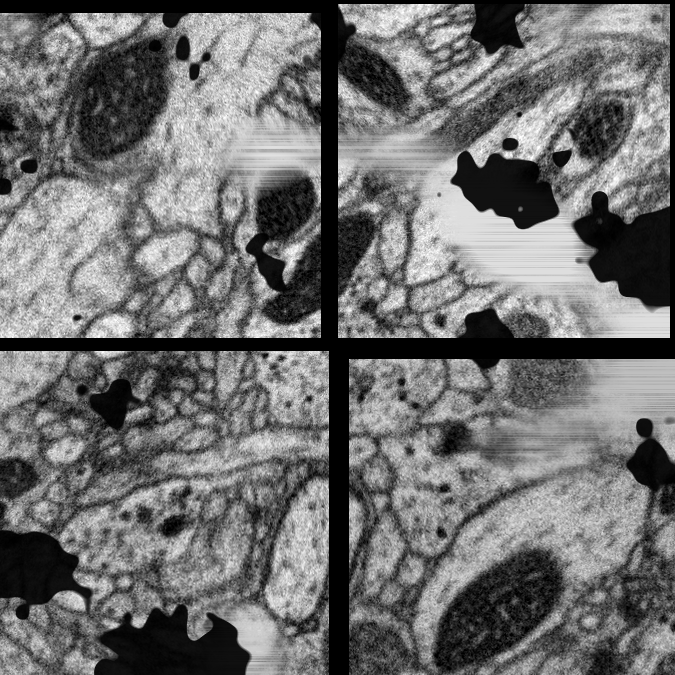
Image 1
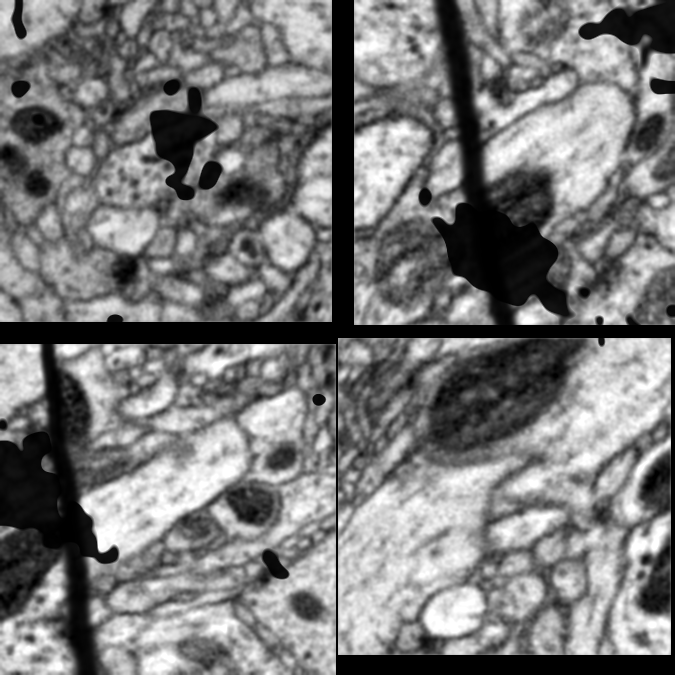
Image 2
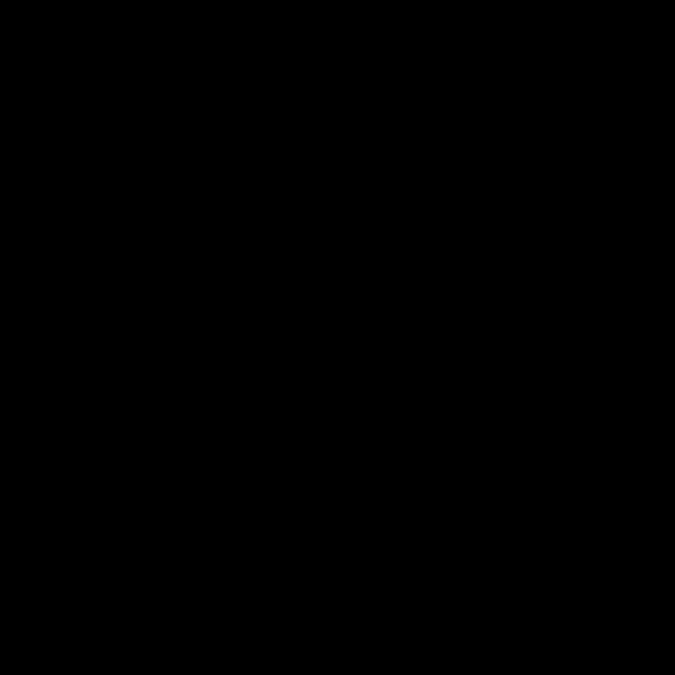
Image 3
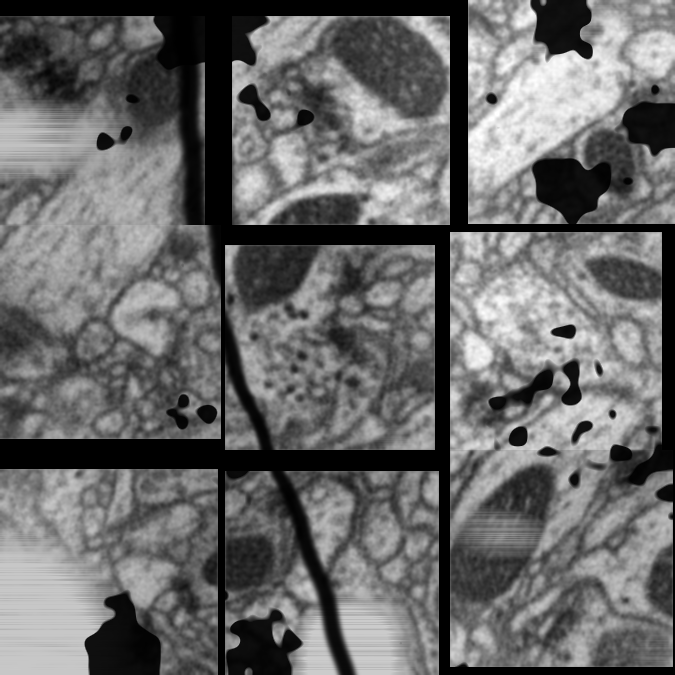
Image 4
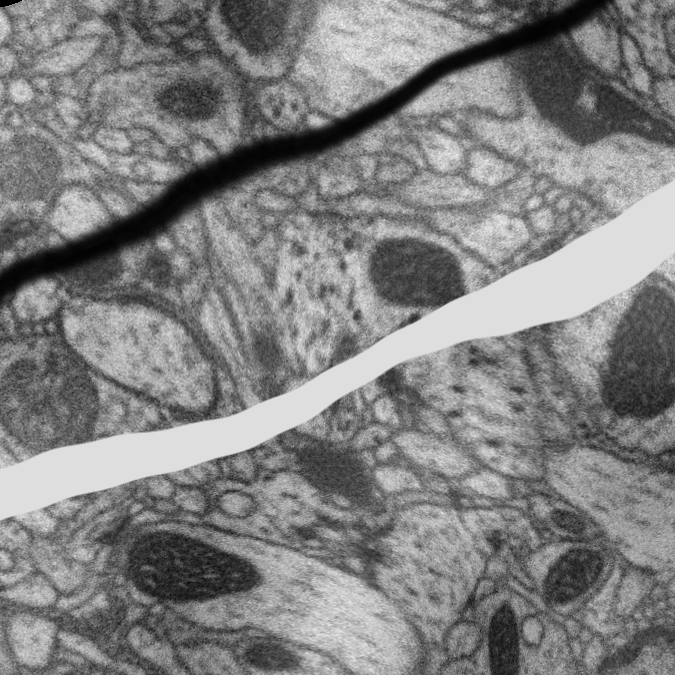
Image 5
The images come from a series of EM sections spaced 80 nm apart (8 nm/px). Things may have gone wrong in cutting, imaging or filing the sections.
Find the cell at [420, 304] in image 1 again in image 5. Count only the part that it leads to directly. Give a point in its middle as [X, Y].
[432, 454]

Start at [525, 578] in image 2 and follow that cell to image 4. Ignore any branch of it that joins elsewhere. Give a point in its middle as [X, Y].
[196, 289]

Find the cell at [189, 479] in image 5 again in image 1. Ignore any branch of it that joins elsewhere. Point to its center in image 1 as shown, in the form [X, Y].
[386, 545]

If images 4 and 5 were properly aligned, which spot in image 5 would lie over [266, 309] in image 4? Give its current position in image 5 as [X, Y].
[356, 269]

